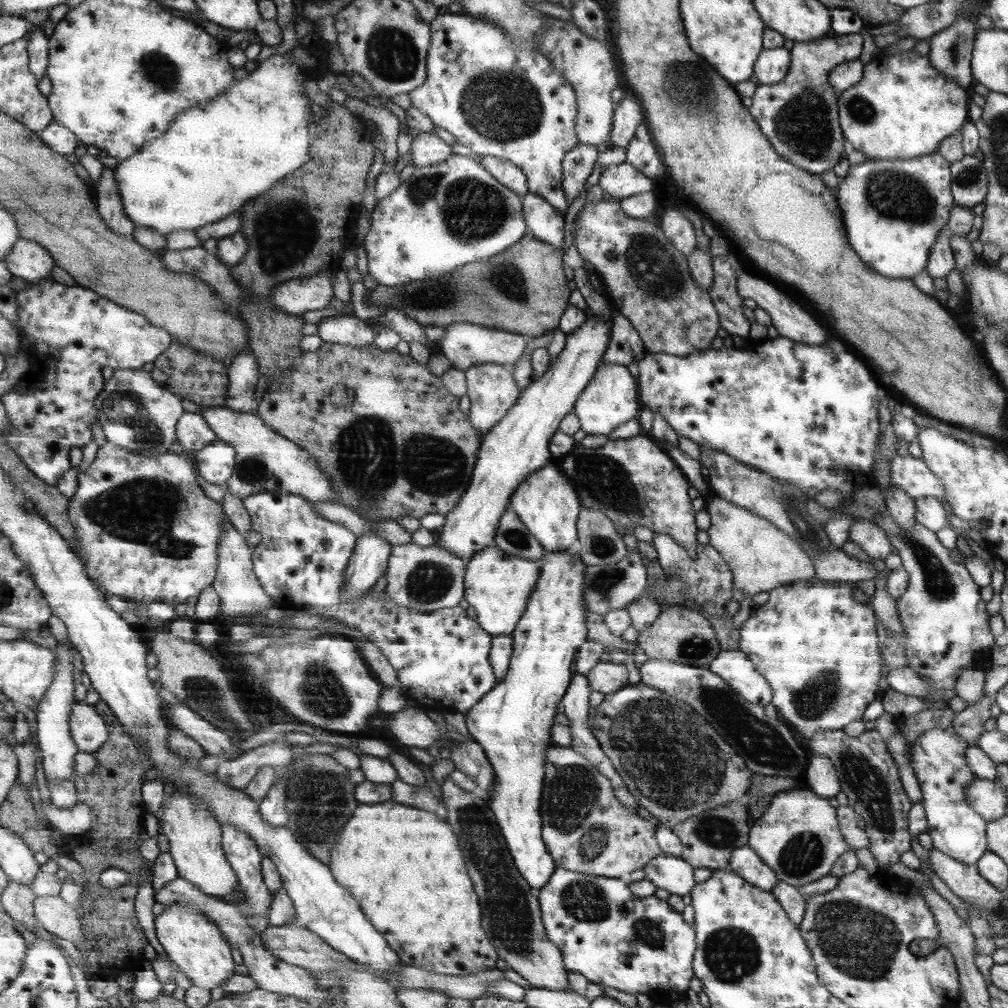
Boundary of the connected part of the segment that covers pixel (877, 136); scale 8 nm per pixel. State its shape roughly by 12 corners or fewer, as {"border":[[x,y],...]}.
{"border":[[923,52],[880,54],[839,93],[867,159],[930,155],[980,118]]}

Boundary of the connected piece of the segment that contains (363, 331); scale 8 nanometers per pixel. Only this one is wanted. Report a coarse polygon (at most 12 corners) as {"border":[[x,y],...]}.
{"border":[[353,314],[321,318],[321,343],[369,346],[371,323]]}

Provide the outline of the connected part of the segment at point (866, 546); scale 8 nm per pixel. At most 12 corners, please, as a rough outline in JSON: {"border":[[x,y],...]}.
{"border":[[855,518],[849,540],[861,547],[869,561],[894,552],[884,530]]}

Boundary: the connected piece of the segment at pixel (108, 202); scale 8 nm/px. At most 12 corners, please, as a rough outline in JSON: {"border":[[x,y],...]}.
{"border":[[106,167],[96,200],[115,232],[134,238],[136,224],[125,214],[115,171]]}

